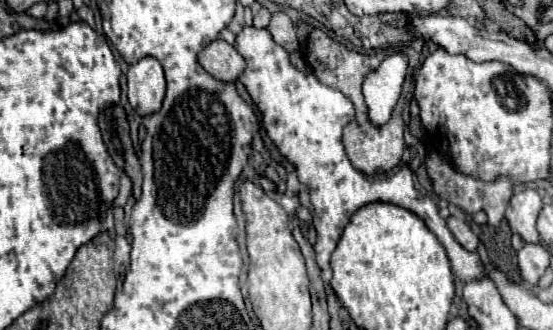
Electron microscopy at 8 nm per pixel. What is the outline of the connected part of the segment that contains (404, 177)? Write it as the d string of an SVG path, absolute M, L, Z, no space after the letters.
M243 27L241 33L237 35L235 47L247 63L245 71L239 75L239 81L245 85L247 93L257 105L267 137L273 141L279 153L289 163L295 165L299 181L309 189L311 203L315 207L313 211L313 225L317 229L315 253L325 283L329 283L333 275L329 267L329 257L335 251L337 241L345 225L349 223L349 217L359 207L373 201L393 203L421 217L445 247L451 267L463 281L477 279L483 275L483 263L477 257L477 253L465 251L453 239L451 231L445 225L445 219L439 217L437 213L437 205L415 189L413 173L409 173L407 167L399 169L393 177L387 177L381 183L373 185L361 171L357 171L351 165L343 147L343 129L355 117L355 109L353 103L341 91L323 85L313 71L303 73L295 69L289 61L289 53L271 39L267 29L257 31L255 27Z

